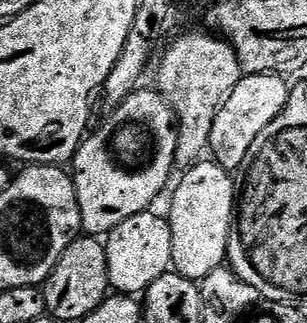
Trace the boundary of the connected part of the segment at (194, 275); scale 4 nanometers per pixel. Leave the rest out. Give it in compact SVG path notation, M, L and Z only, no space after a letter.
M201 162L181 175L178 190L166 214L170 226L172 268L179 276L197 282L218 270L228 258L228 239L238 207L238 188L232 185L233 173L215 162Z

